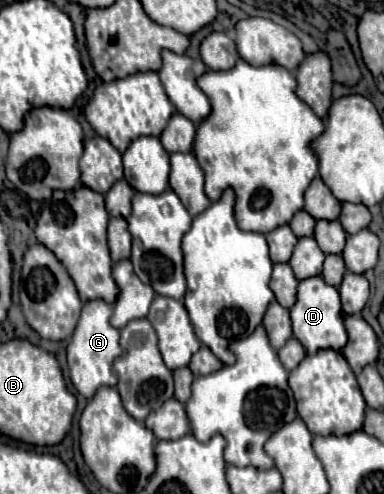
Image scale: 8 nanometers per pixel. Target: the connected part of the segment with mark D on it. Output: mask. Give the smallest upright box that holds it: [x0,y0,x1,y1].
[289,277,347,355]

